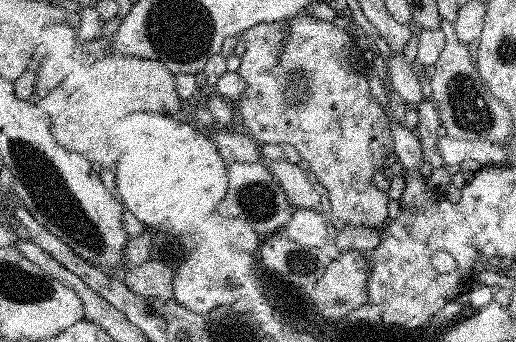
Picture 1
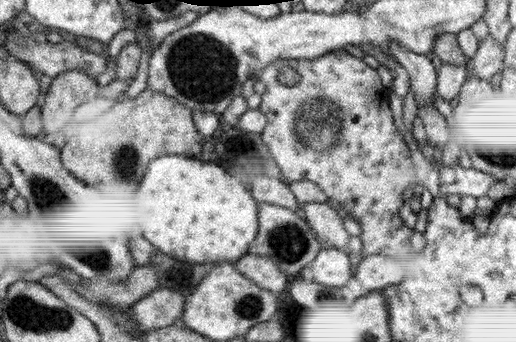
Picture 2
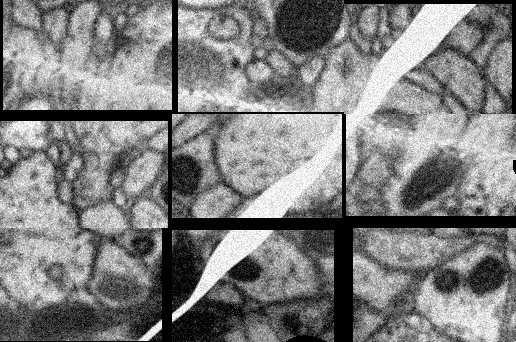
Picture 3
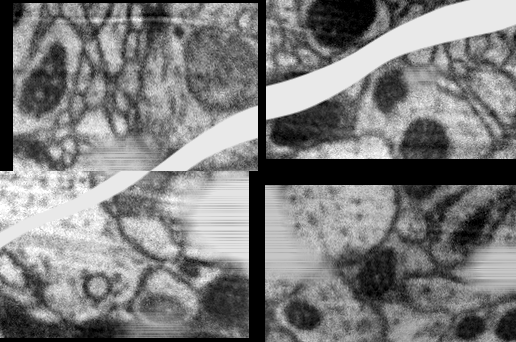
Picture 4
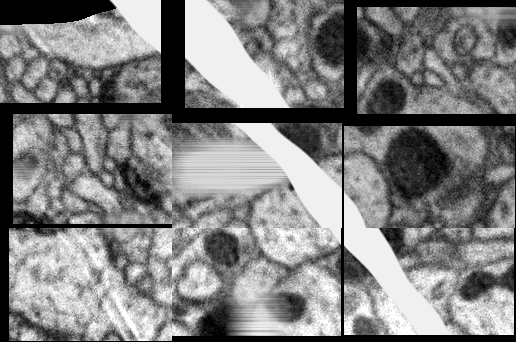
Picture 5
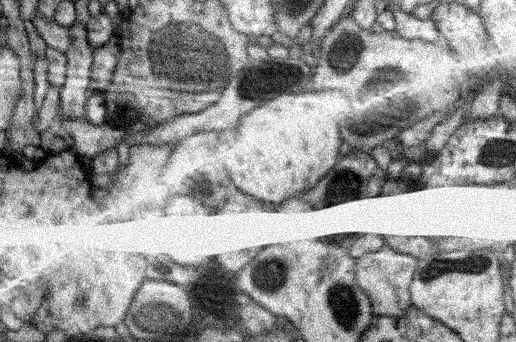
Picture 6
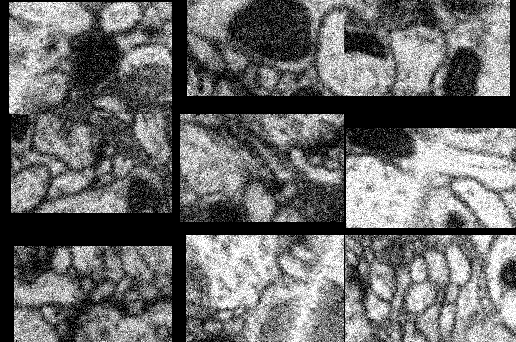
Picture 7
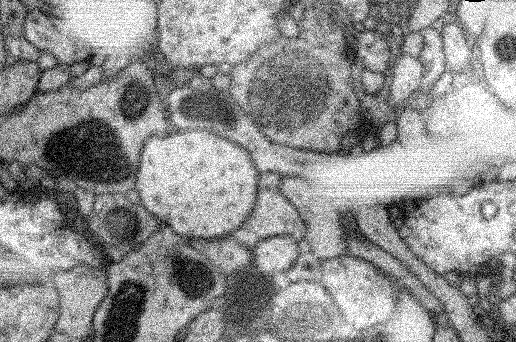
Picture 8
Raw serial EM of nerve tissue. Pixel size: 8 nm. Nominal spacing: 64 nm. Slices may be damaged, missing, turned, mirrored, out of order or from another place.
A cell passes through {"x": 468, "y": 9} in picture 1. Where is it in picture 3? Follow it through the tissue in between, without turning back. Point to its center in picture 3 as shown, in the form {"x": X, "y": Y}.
{"x": 24, "y": 12}

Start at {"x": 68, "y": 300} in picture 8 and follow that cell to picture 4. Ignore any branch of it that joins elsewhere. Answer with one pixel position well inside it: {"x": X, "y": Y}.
{"x": 415, "y": 338}

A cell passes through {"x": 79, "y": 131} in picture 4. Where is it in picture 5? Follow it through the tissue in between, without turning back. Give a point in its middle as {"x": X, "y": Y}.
{"x": 87, "y": 187}

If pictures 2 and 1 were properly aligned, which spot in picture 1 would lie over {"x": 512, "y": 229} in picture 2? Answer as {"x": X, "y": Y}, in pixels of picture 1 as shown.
{"x": 484, "y": 196}

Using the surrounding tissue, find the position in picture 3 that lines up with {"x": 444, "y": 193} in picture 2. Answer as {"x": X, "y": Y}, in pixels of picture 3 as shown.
{"x": 37, "y": 147}

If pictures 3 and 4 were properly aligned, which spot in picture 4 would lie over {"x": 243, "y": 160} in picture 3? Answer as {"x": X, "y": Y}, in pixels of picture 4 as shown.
{"x": 305, "y": 221}

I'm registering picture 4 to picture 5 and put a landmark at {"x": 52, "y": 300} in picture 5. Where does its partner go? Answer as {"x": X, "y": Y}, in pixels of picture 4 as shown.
{"x": 36, "y": 234}

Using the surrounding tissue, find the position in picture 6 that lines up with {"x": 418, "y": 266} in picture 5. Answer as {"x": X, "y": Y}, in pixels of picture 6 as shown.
{"x": 376, "y": 249}

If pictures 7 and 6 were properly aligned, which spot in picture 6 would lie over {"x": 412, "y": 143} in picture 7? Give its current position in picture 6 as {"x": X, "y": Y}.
{"x": 243, "y": 84}

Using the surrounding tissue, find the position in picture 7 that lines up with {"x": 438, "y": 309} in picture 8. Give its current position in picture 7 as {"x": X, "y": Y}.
{"x": 277, "y": 178}

